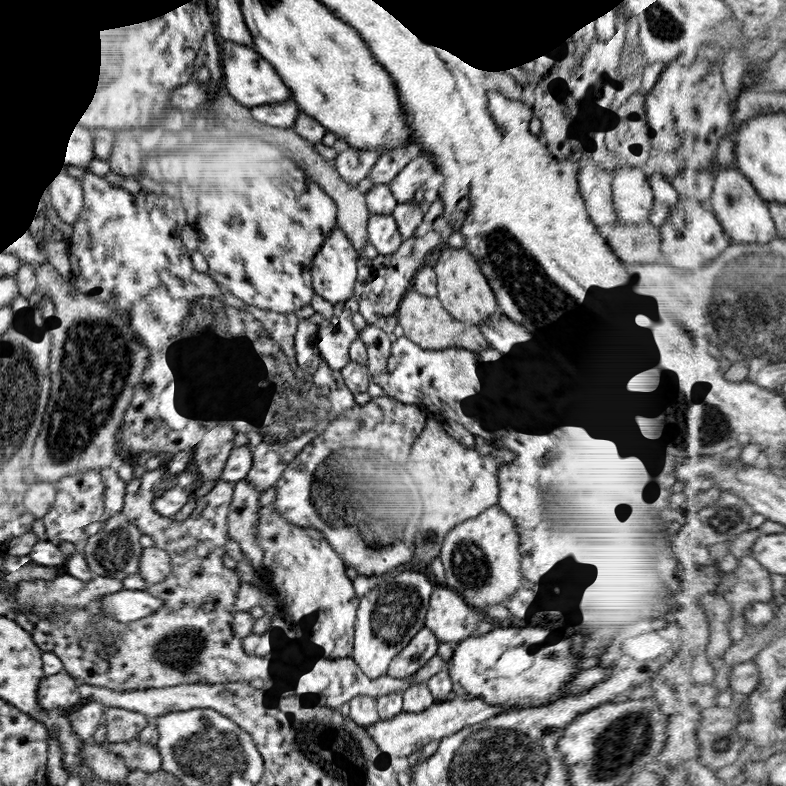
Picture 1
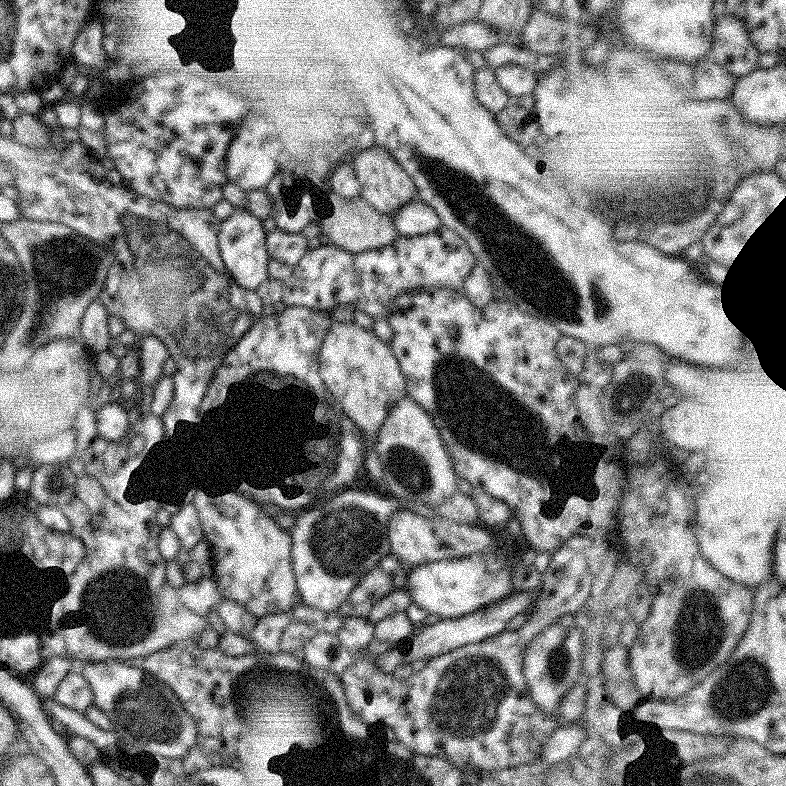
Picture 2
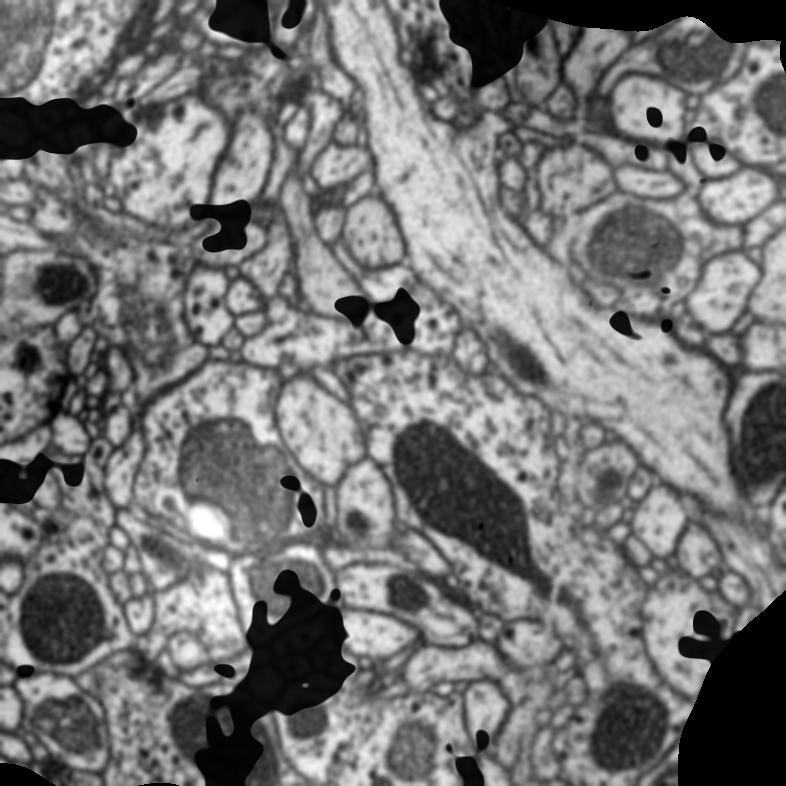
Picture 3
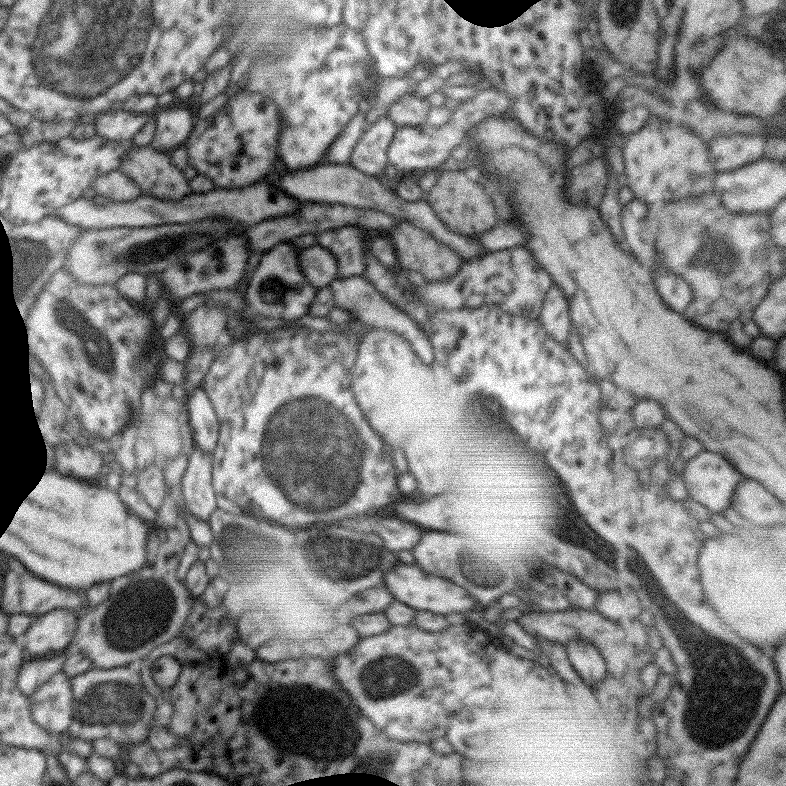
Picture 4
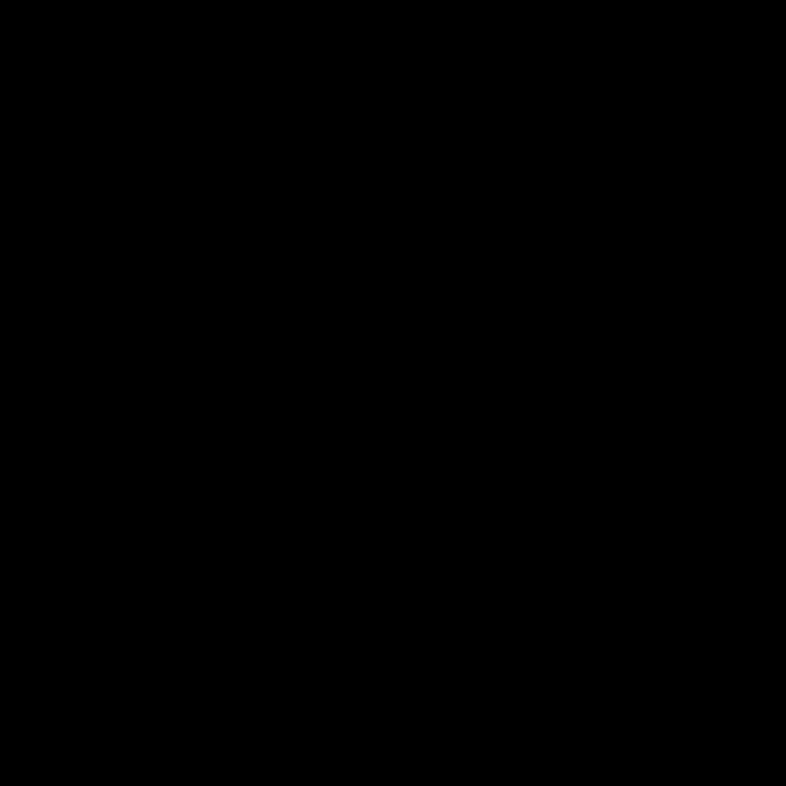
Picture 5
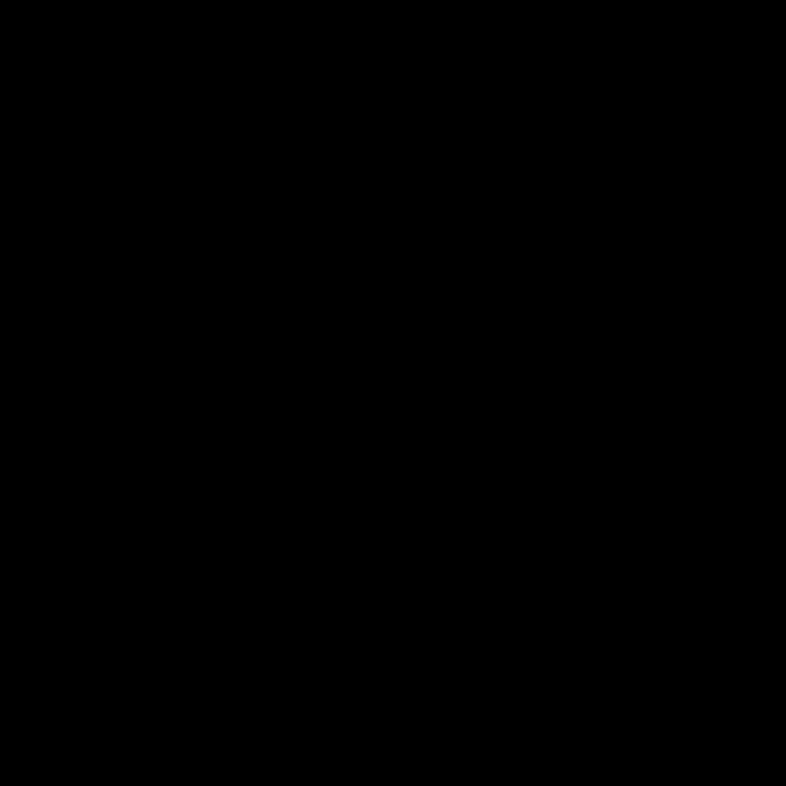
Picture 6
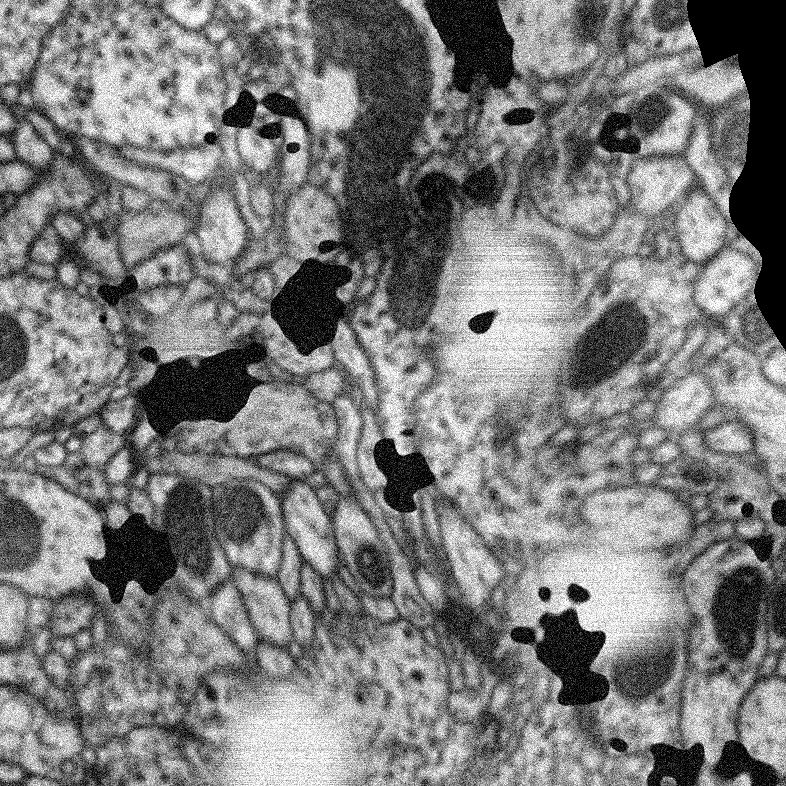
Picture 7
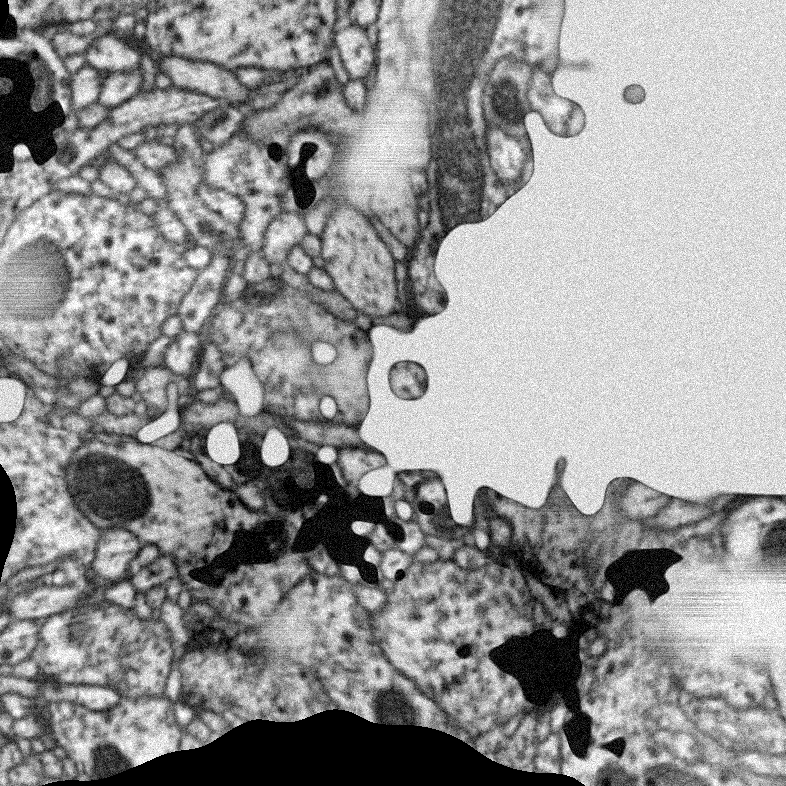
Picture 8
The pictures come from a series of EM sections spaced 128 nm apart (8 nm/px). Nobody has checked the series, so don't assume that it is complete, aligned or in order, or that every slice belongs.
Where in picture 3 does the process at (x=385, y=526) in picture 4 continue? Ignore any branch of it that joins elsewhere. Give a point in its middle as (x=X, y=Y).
(x=339, y=557)

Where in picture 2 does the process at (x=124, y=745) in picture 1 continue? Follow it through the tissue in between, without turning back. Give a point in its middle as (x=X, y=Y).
(x=76, y=722)

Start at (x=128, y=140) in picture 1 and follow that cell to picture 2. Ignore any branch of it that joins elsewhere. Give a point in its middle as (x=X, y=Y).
(x=30, y=131)

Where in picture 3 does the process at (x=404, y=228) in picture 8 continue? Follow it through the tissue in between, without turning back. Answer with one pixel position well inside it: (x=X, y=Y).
(x=330, y=292)

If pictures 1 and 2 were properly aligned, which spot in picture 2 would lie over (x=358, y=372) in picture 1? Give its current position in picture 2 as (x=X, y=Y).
(x=271, y=284)

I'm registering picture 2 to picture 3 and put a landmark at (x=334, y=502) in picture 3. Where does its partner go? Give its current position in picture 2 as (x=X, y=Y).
(x=380, y=440)

